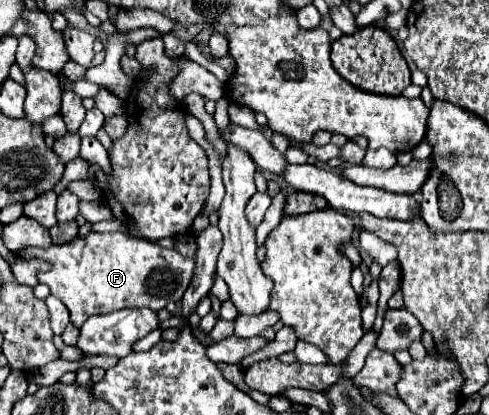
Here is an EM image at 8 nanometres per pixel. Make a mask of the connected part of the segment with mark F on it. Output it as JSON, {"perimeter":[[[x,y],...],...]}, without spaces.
{"perimeter":[[[89,233],[87,237],[77,237],[65,245],[51,245],[47,249],[23,251],[23,257],[41,257],[47,259],[53,267],[47,273],[39,273],[39,283],[49,285],[51,295],[55,295],[71,313],[71,323],[81,327],[87,317],[119,311],[125,307],[147,307],[153,311],[163,309],[167,303],[179,303],[187,287],[191,285],[195,263],[191,257],[183,257],[175,249],[165,249],[157,243],[135,239],[127,233]]]}

